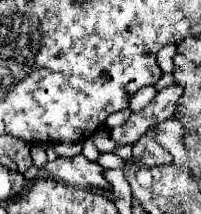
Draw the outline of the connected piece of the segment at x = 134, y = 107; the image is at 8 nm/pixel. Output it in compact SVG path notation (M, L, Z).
M143 87L143 89L139 89L137 93L135 93L135 97L131 99L131 111L139 111L139 109L145 109L151 101L153 101L153 97L155 97L155 93L157 93L157 89L155 87Z

